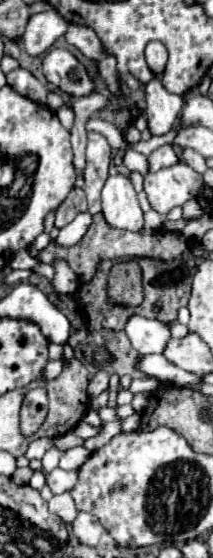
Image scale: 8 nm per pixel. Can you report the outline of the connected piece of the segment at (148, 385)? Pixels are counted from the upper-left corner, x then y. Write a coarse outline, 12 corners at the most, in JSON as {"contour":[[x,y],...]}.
{"contour":[[156,377],[134,379],[132,393],[152,393],[160,385]]}

